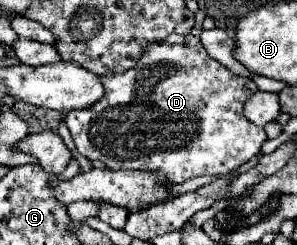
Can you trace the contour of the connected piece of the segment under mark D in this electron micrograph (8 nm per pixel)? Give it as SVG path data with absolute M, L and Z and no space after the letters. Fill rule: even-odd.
M172 33L160 43L152 43L138 59L136 67L120 75L102 75L104 95L92 107L68 111L64 117L76 149L102 161L108 169L152 171L160 183L184 183L198 175L226 175L250 161L266 141L266 131L242 115L244 101L258 89L252 79L228 71L224 65L204 55L204 47L194 35Z

